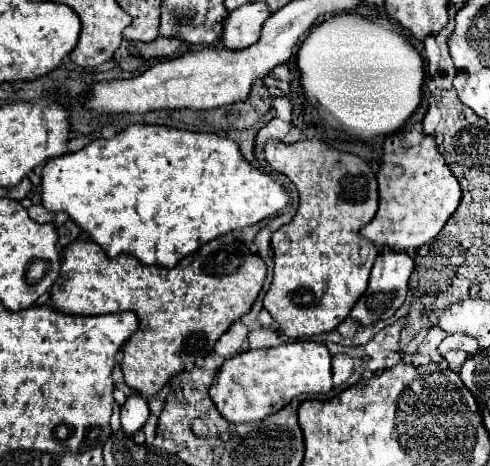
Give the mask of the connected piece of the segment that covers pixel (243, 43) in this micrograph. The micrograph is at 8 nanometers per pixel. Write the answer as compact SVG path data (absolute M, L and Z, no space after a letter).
M267 3L243 5L229 13L223 23L223 41L227 49L245 49L257 43L263 23L271 17Z

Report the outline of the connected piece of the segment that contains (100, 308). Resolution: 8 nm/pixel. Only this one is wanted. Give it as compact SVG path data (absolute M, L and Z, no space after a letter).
M223 235L199 247L199 251L183 257L177 267L141 265L131 255L107 257L105 251L93 241L75 241L65 249L61 275L51 287L51 303L55 309L69 315L101 315L107 311L133 311L139 317L137 333L123 347L123 377L125 383L141 395L155 395L177 373L195 365L197 357L213 351L217 339L229 329L233 321L247 315L263 289L267 267L263 259L249 251L249 247L233 235Z

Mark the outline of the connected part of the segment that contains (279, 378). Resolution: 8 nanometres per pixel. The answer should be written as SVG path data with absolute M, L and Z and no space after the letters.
M297 341L269 349L249 349L227 359L217 373L209 395L227 421L245 423L261 421L263 417L277 413L297 395L329 393L331 387L331 353L327 347L315 341Z

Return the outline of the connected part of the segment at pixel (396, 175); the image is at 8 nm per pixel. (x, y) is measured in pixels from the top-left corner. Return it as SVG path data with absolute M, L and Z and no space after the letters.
M421 123L407 125L403 131L397 131L387 137L383 145L383 163L377 173L379 181L379 211L375 219L361 231L367 239L371 239L377 247L393 247L393 249L419 249L427 241L439 235L447 219L453 215L461 201L461 185L445 163L443 155L437 151L435 137L425 135Z

